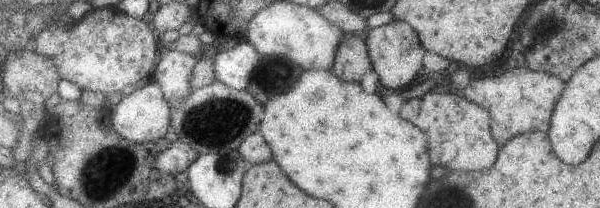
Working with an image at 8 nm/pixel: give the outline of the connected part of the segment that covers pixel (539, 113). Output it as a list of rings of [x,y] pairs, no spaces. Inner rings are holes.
[[[515,67],[500,76],[484,76],[465,88],[465,97],[491,111],[492,132],[500,146],[510,138],[527,132],[550,132],[552,116],[560,98],[564,96],[567,82],[550,73],[536,72],[529,67]]]

